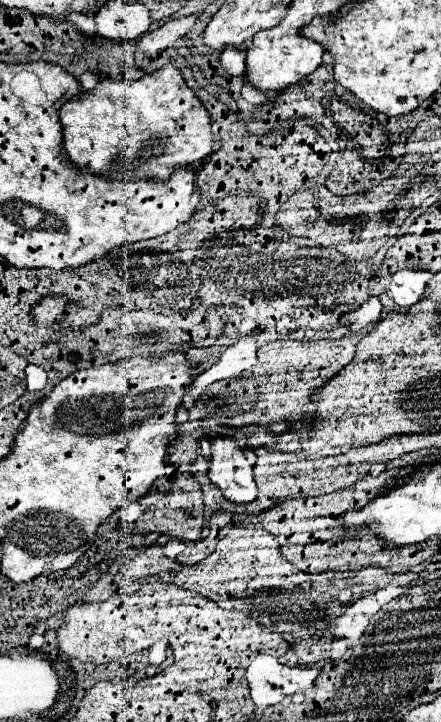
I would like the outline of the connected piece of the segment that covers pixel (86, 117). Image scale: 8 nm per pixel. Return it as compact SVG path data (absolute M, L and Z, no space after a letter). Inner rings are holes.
M166 64L162 66L160 70L152 72L152 74L146 74L144 78L140 80L122 80L122 82L116 82L116 80L102 80L98 82L98 86L92 90L92 92L84 92L80 94L78 98L72 98L70 102L66 102L60 110L60 122L62 122L62 130L64 130L64 148L66 148L66 154L68 158L82 170L86 172L92 172L92 174L98 174L98 176L104 176L104 178L110 178L110 180L132 180L130 176L140 176L144 180L154 180L154 182L164 182L170 178L170 174L174 172L176 166L192 166L192 168L200 168L202 160L210 154L214 154L216 150L220 150L220 142L216 140L216 136L212 134L210 130L210 112L204 108L204 104L200 102L200 98L188 88L186 80L182 78L180 70L172 64Z

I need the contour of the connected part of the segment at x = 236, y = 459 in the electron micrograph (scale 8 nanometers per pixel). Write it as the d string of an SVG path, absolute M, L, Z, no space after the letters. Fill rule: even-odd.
M212 438L210 482L220 488L222 496L234 504L254 502L258 488L252 478L252 466L246 460L246 450L232 438Z

